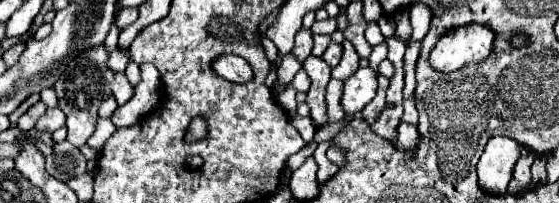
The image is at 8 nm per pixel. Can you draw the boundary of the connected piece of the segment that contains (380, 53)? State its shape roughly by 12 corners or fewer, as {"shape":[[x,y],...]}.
{"shape":[[386,42],[374,46],[370,66],[376,70],[386,58]]}

